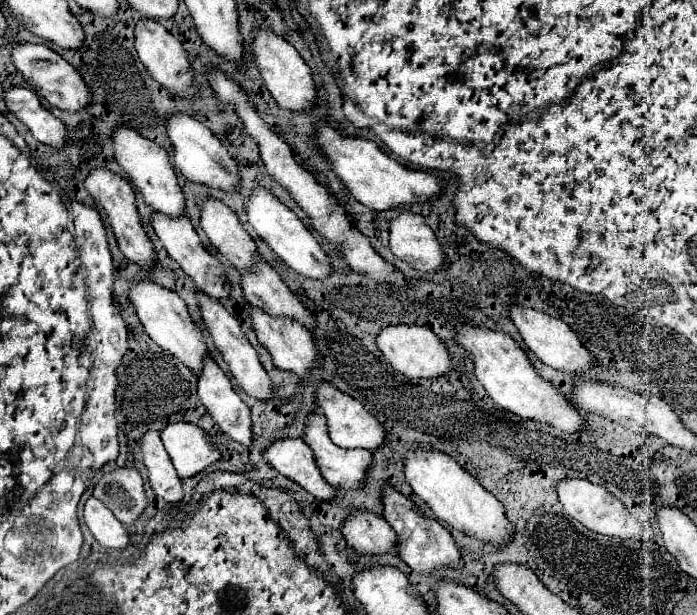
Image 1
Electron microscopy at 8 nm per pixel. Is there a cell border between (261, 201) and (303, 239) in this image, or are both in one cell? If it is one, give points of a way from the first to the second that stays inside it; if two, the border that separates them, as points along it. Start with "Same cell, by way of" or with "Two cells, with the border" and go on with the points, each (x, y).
Same cell, by way of (286, 237)

